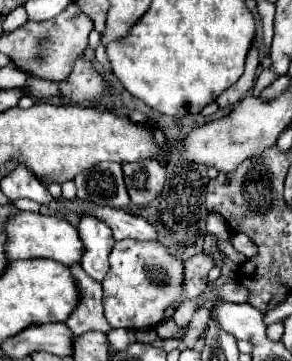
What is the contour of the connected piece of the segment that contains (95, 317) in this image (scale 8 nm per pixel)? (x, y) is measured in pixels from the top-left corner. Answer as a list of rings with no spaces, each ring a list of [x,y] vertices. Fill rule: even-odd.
[[[80,264],[70,266],[72,278],[76,280],[78,292],[80,292],[80,302],[66,320],[66,326],[74,334],[84,334],[88,330],[100,330],[100,332],[110,332],[110,326],[104,318],[102,310],[102,286],[92,280],[90,276],[84,274]]]

